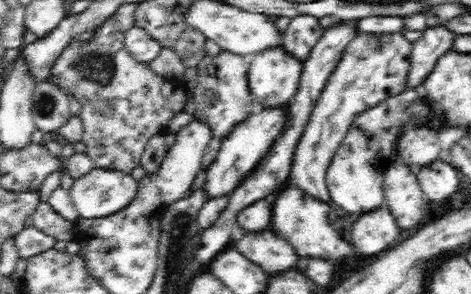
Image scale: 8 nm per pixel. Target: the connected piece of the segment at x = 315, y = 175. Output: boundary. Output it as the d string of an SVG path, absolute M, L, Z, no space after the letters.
M360 32L346 47L341 61L331 72L314 106L302 140L294 151L289 184L304 190L317 200L330 200L326 172L331 159L358 114L391 95L402 93L408 87L412 48L414 42L408 41L403 34L372 35L364 32Z

